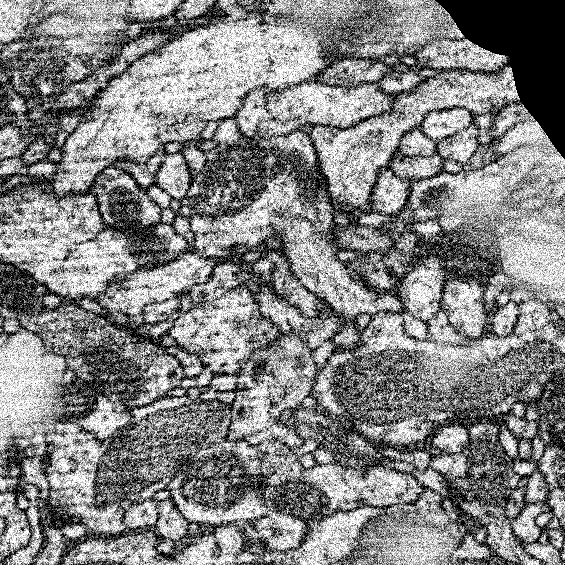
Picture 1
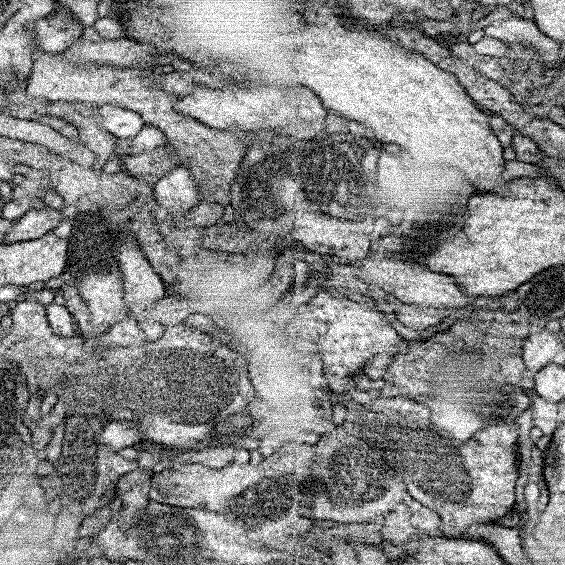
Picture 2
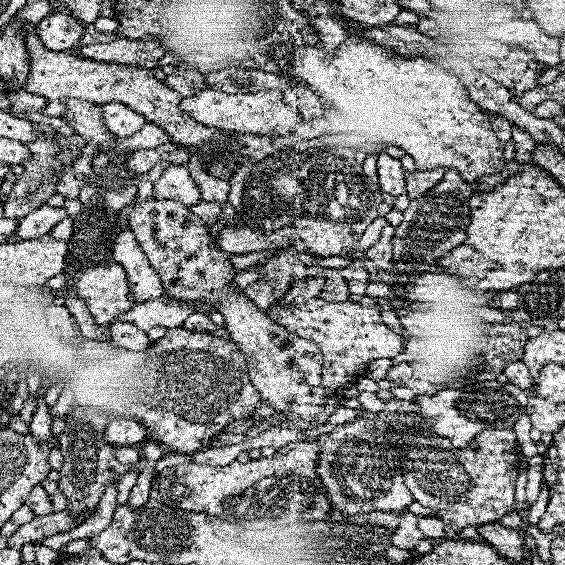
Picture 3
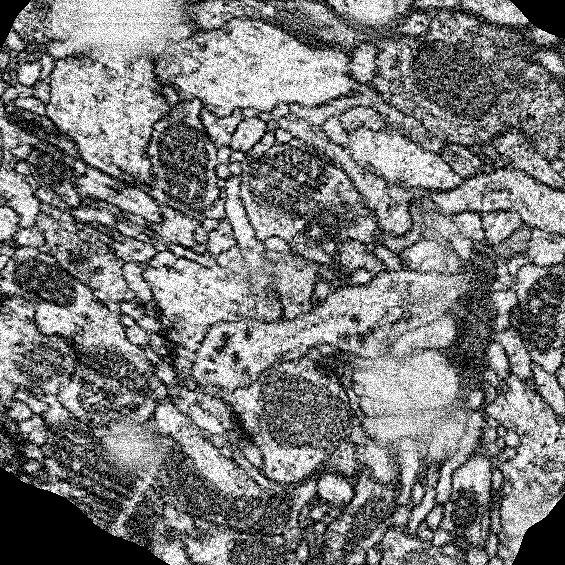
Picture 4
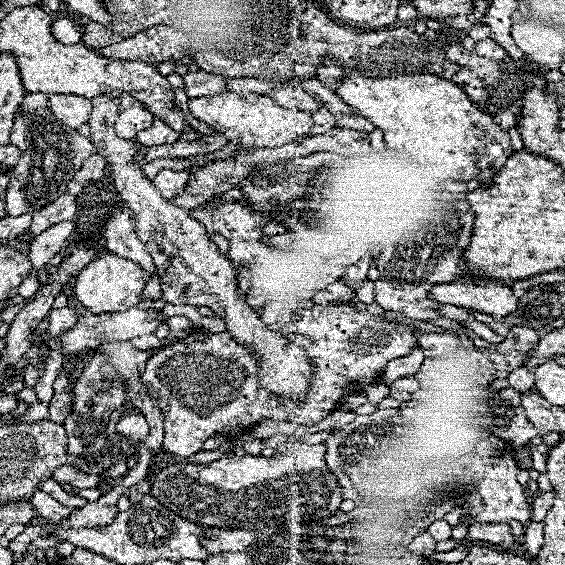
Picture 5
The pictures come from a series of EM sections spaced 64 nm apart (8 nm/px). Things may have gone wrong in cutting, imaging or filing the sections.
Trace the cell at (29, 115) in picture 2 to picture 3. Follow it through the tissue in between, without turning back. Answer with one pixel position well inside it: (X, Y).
(21, 102)

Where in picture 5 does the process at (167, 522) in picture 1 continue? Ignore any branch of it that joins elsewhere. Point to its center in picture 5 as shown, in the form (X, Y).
(424, 545)

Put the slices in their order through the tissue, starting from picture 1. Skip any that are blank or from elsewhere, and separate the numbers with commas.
1, 2, 3, 4, 5

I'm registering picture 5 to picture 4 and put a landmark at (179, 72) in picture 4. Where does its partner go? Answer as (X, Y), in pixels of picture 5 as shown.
(481, 158)

